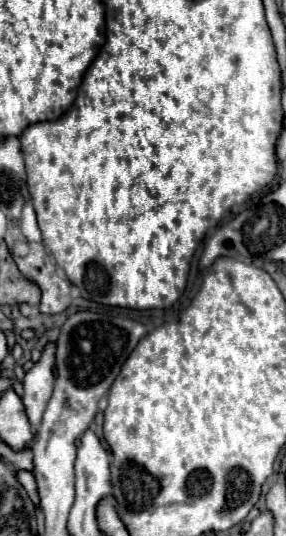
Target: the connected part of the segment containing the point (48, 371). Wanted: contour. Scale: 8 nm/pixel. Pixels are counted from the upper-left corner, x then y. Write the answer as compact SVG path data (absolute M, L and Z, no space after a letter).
M49 343L43 351L43 357L39 363L33 365L31 371L27 371L25 379L23 379L23 405L27 411L27 419L31 425L39 425L41 423L41 415L47 407L47 401L51 397L51 389L55 383L53 377L53 365L55 365L55 357L51 357L51 353L55 351L55 345Z

